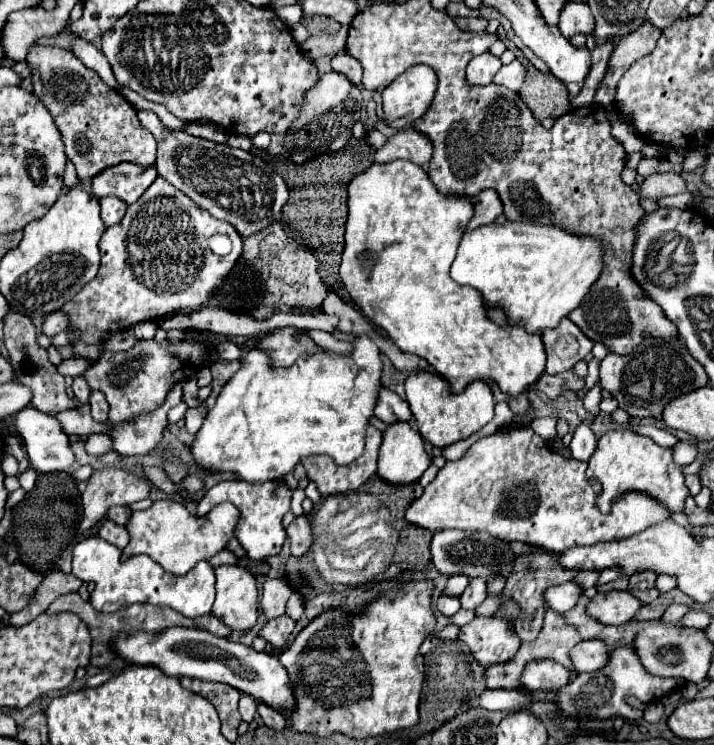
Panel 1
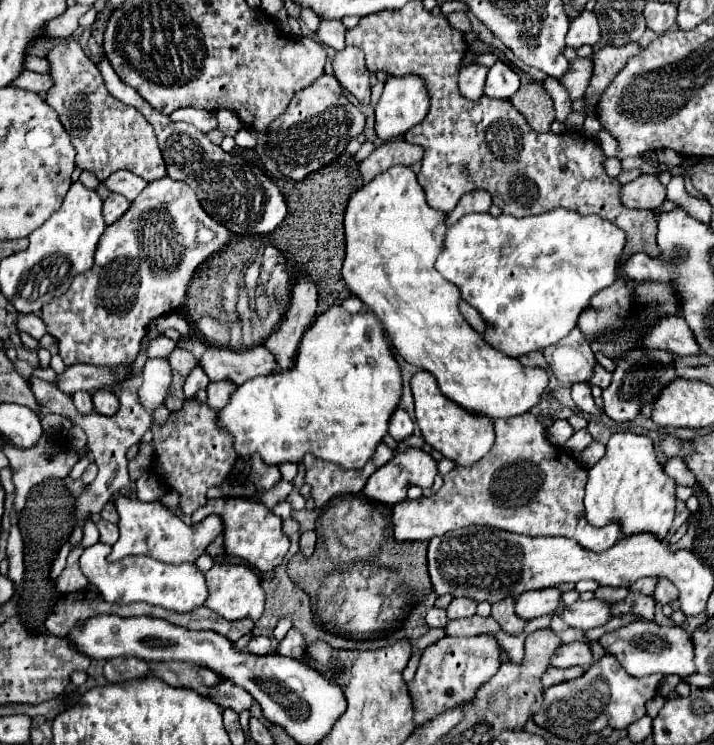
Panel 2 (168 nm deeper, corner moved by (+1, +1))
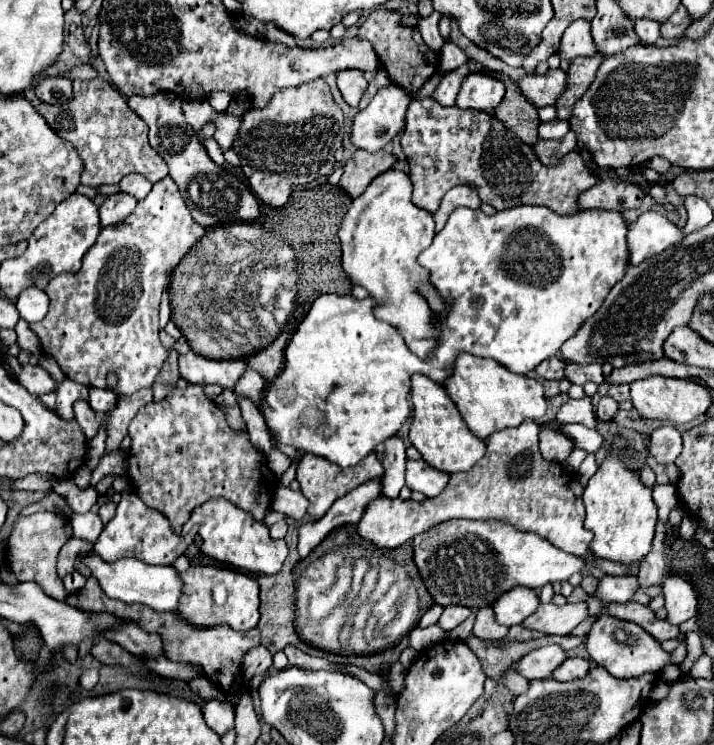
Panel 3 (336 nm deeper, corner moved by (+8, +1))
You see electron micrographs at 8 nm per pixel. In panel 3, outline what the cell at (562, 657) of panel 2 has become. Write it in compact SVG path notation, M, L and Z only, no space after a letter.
M545 645L519 659L515 671L529 681L547 679L563 661L565 661L565 651L559 645Z

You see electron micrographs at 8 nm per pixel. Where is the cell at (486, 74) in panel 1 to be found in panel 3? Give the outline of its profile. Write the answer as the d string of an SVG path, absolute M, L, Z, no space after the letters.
M461 67L461 69L457 69L457 71L447 73L447 75L439 81L439 85L437 85L437 89L431 93L431 97L433 97L435 101L439 101L441 105L445 105L445 107L455 105L455 97L457 97L457 93L459 93L461 83L463 83L463 79L465 79L467 73L469 73L467 67Z

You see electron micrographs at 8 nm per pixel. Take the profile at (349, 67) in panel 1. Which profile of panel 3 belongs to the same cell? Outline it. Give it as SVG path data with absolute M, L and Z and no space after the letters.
M341 71L337 73L337 87L343 95L343 99L351 105L357 107L365 89L367 89L367 77L363 71Z

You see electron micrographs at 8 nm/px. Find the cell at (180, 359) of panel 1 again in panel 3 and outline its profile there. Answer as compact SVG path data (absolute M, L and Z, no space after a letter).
M23 365L17 381L31 393L31 395L43 395L49 391L57 389L57 383L51 379L51 375L43 369L43 367L31 367L31 365Z

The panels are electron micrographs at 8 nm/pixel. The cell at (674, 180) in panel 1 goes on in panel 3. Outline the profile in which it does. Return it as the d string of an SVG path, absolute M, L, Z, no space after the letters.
M605 179L583 191L577 199L579 209L613 209L613 211L627 211L637 209L645 197L645 191L637 185L617 181L617 179Z

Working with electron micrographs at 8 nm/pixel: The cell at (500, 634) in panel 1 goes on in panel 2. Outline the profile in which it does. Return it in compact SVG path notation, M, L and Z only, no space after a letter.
M492 633L472 635L472 637L454 637L446 635L434 645L424 649L418 671L414 679L408 683L410 695L414 699L414 721L422 725L432 719L438 711L454 707L462 701L474 699L476 689L486 683L502 665L502 645L496 641Z

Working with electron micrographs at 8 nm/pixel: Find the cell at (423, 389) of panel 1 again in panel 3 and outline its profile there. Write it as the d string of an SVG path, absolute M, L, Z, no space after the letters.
M415 375L411 381L413 381L411 387L413 421L409 429L409 441L421 453L423 461L429 463L431 467L445 473L469 471L485 453L485 441L481 441L467 429L457 405L451 401L441 383L435 383L427 375Z

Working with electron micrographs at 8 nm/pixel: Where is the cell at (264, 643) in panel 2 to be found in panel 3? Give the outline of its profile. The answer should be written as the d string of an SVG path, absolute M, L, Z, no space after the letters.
M263 645L253 647L243 659L243 679L257 681L267 673L271 665L273 665L273 655Z

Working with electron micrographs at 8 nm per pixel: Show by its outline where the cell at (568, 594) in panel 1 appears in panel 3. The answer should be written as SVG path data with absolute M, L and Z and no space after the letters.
M513 587L511 591L503 593L491 607L495 613L495 621L501 625L517 625L527 615L531 615L539 607L539 595L537 591L531 591L527 587Z

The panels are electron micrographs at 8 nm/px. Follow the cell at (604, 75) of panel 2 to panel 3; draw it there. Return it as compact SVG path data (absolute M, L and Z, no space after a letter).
M597 53L593 57L577 57L571 61L571 67L567 71L567 87L563 95L553 105L557 109L557 119L569 119L571 117L571 105L587 91L591 81L595 79L595 73L603 61L603 55Z

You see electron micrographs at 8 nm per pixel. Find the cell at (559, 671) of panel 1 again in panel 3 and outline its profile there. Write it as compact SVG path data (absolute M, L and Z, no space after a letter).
M569 657L565 659L555 671L553 671L553 679L557 681L573 681L579 679L583 675L587 675L591 669L591 663L587 659L581 657Z

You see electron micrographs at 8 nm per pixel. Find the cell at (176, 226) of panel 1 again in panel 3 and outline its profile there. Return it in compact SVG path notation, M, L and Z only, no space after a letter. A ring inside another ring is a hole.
M169 175L157 181L149 195L137 203L135 211L123 223L101 231L95 247L85 255L79 273L57 275L45 287L45 293L51 299L49 313L39 323L29 323L29 329L39 337L41 351L51 355L69 379L87 387L113 389L117 395L131 395L143 387L151 387L169 355L159 341L159 299L163 287L169 283L165 271L175 269L203 233L205 227L191 217L175 181ZM109 373L117 375L115 387L107 385Z

